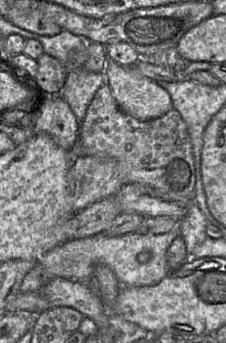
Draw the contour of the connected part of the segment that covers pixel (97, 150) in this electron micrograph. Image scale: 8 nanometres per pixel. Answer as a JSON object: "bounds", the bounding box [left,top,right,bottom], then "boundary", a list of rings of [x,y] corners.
{"bounds":[80,82,195,202],"boundary":[[[105,82],[94,95],[80,124],[80,148],[83,156],[105,156],[115,159],[125,183],[139,184],[151,195],[164,200],[180,201],[193,198],[194,202],[195,165],[192,142],[185,121],[175,108],[152,120],[138,120],[119,108],[110,85]]]}

